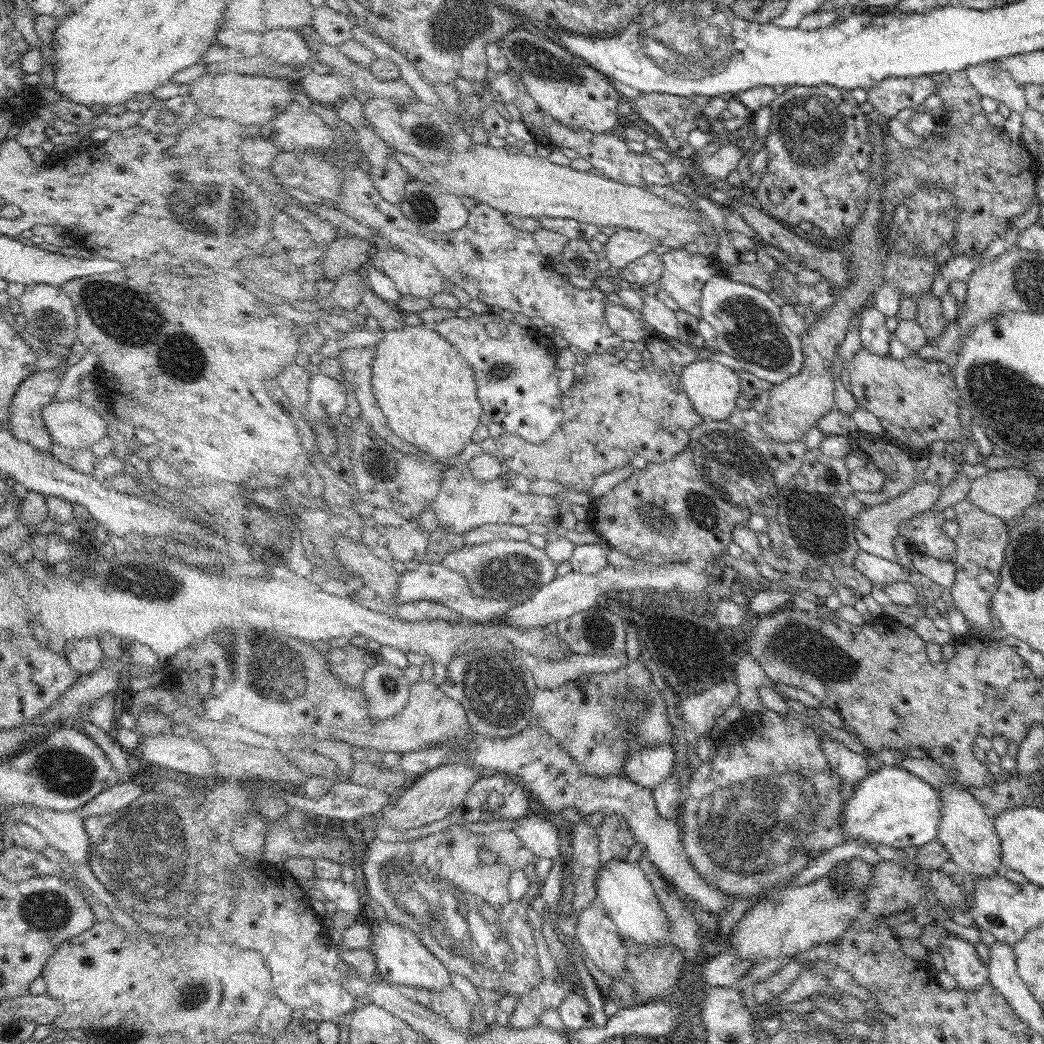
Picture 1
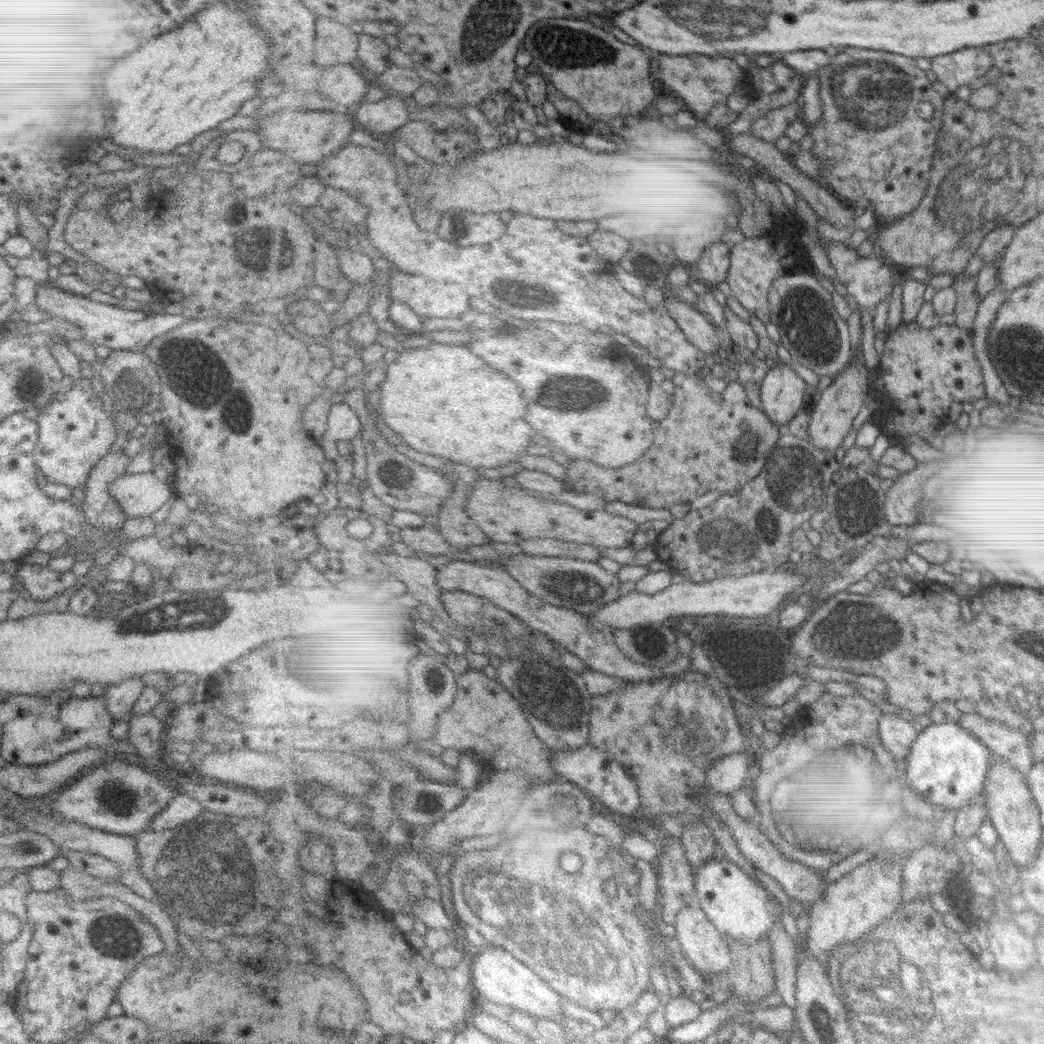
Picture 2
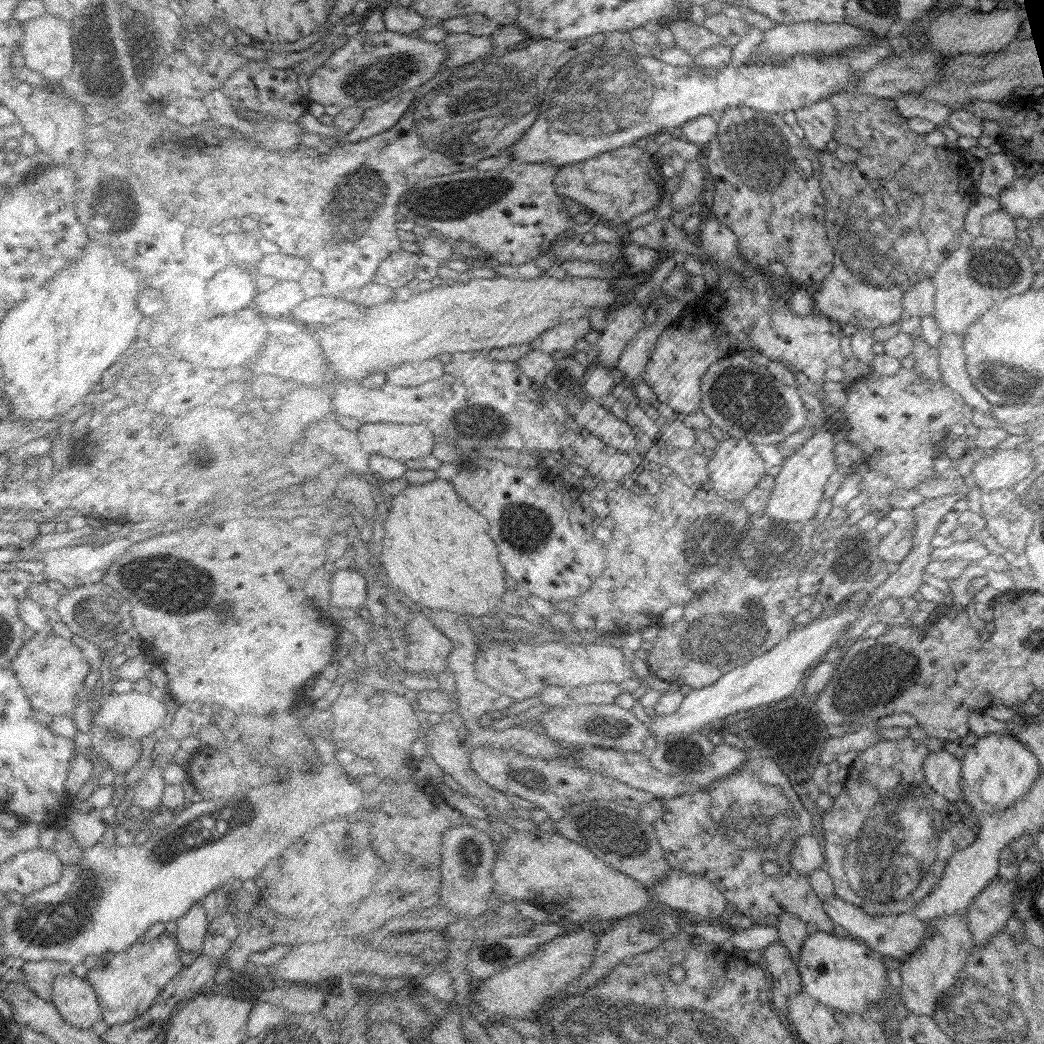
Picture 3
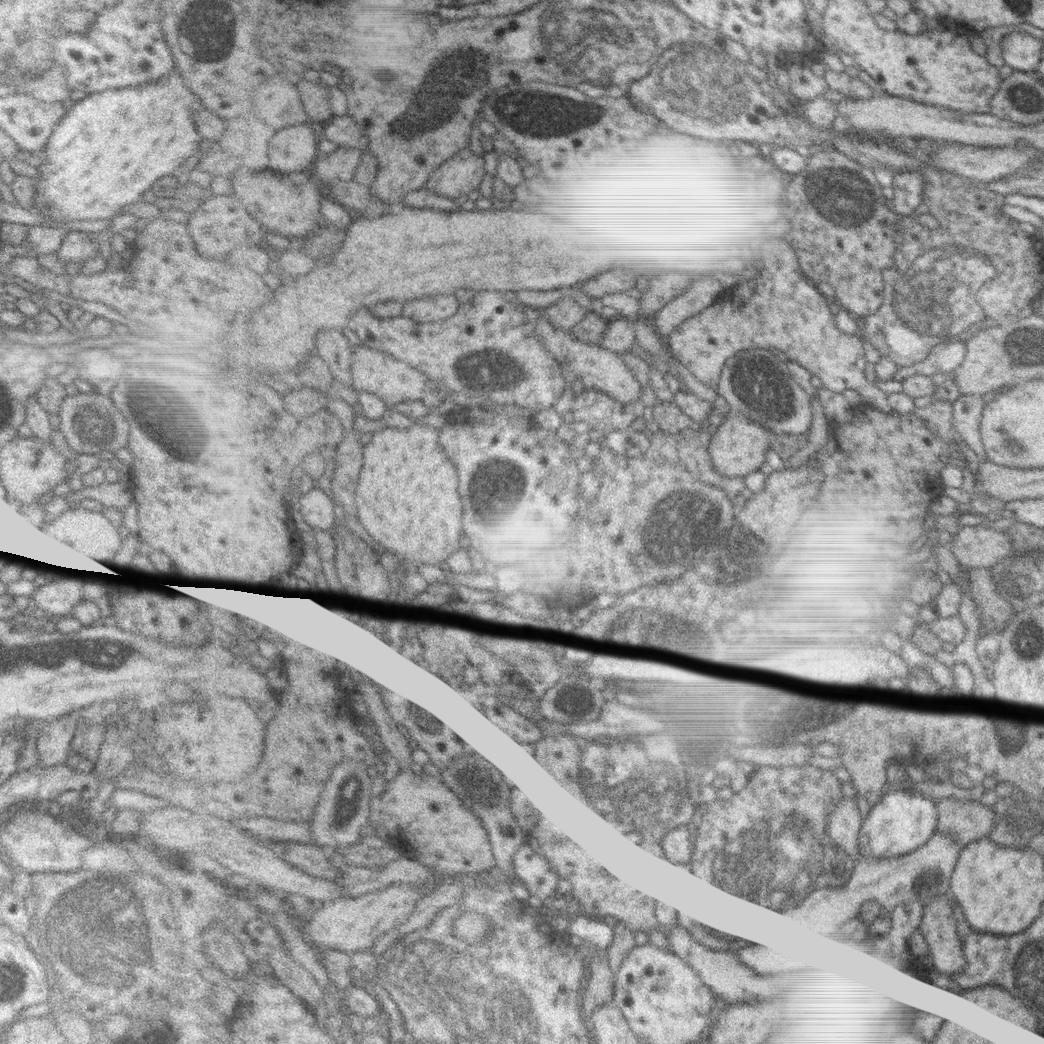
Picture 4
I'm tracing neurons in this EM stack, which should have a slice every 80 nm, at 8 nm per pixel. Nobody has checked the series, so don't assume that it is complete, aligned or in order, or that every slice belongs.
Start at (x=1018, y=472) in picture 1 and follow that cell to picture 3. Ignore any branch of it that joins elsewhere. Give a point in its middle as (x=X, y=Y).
(x=1000, y=470)

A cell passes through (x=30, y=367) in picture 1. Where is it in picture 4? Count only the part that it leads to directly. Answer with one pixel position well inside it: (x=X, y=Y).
(x=28, y=468)

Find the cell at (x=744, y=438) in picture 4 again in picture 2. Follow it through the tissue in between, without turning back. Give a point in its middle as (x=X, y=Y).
(x=784, y=394)

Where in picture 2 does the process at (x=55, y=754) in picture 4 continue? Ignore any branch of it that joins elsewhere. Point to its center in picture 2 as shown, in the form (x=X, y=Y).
(x=121, y=695)

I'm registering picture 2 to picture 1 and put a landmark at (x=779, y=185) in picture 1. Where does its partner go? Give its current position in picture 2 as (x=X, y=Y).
(x=835, y=156)

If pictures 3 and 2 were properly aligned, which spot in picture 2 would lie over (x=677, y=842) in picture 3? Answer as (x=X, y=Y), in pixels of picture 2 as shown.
(x=604, y=726)

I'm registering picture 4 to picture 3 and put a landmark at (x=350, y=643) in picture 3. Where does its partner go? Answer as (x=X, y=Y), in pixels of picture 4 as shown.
(x=311, y=564)

